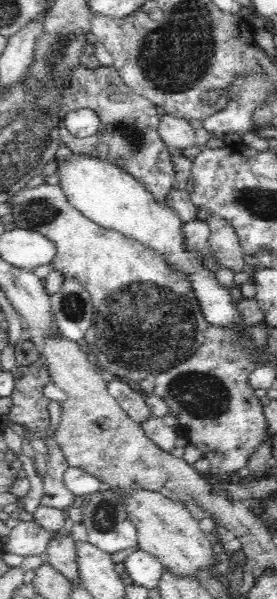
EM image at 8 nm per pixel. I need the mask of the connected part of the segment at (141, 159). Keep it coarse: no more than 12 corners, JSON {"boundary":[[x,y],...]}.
{"boundary":[[113,67],[70,74],[60,118],[88,108],[100,130],[59,133],[74,155],[121,168],[156,203],[176,168],[159,107]]}

